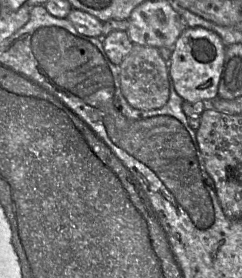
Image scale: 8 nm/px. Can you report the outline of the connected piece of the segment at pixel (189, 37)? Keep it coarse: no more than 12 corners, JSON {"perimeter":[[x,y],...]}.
{"perimeter":[[185,27],[168,61],[184,101],[218,98],[226,45]]}

